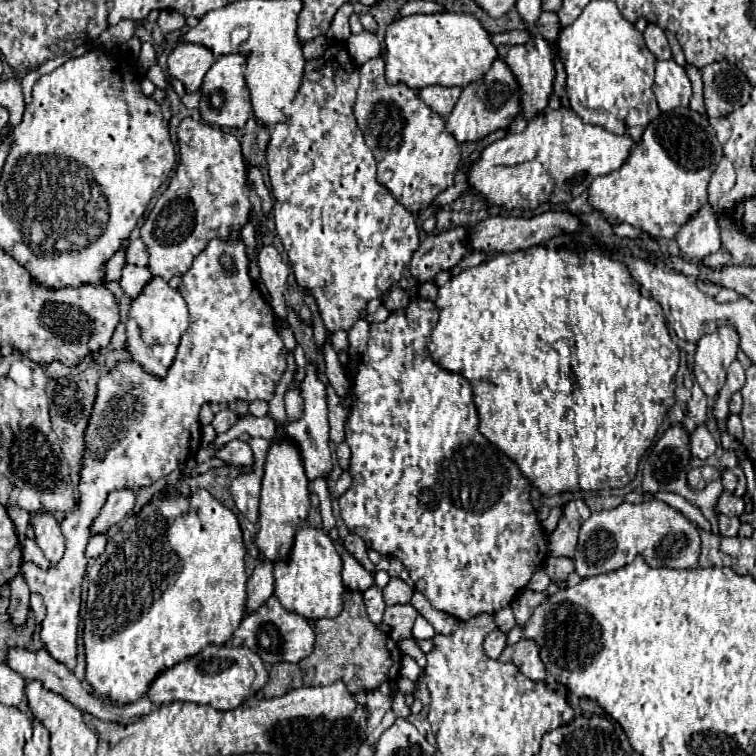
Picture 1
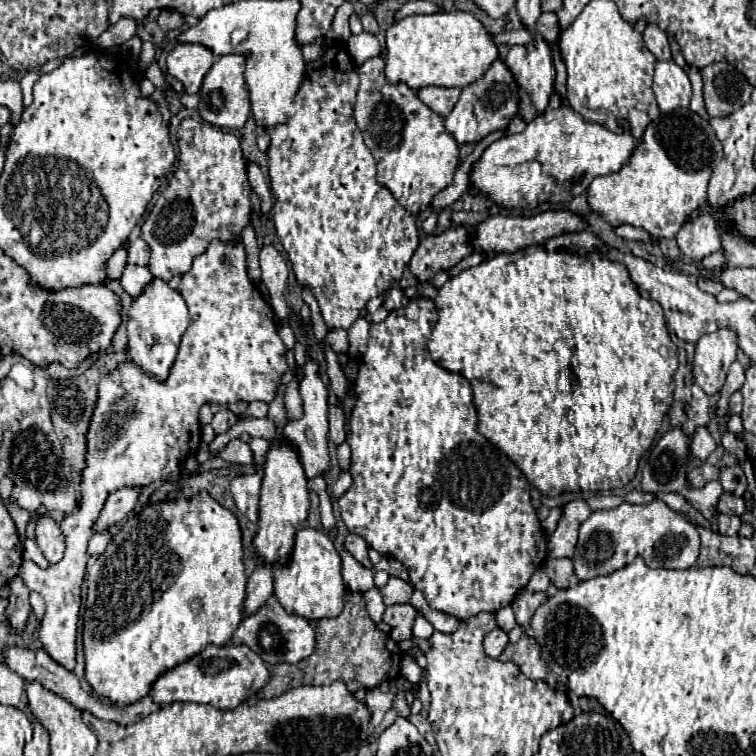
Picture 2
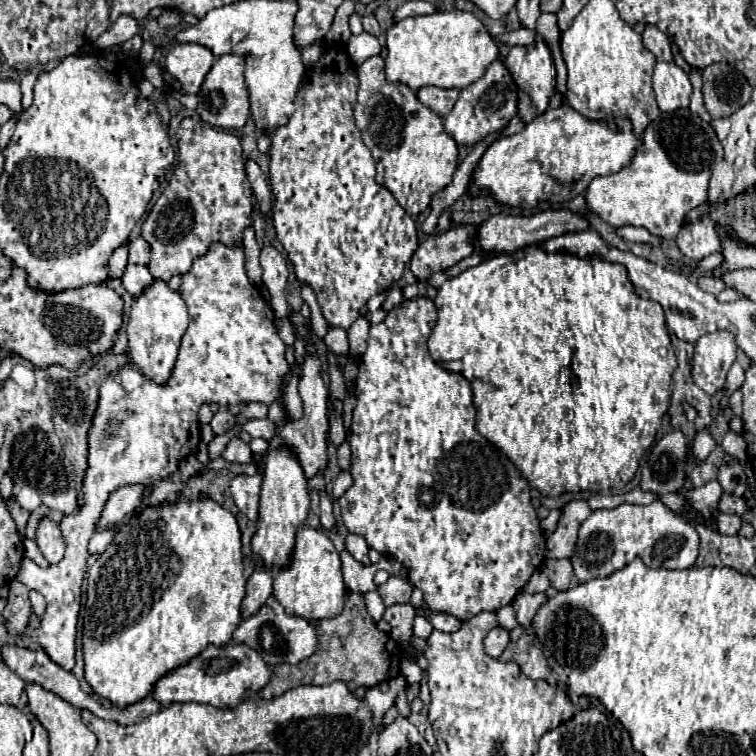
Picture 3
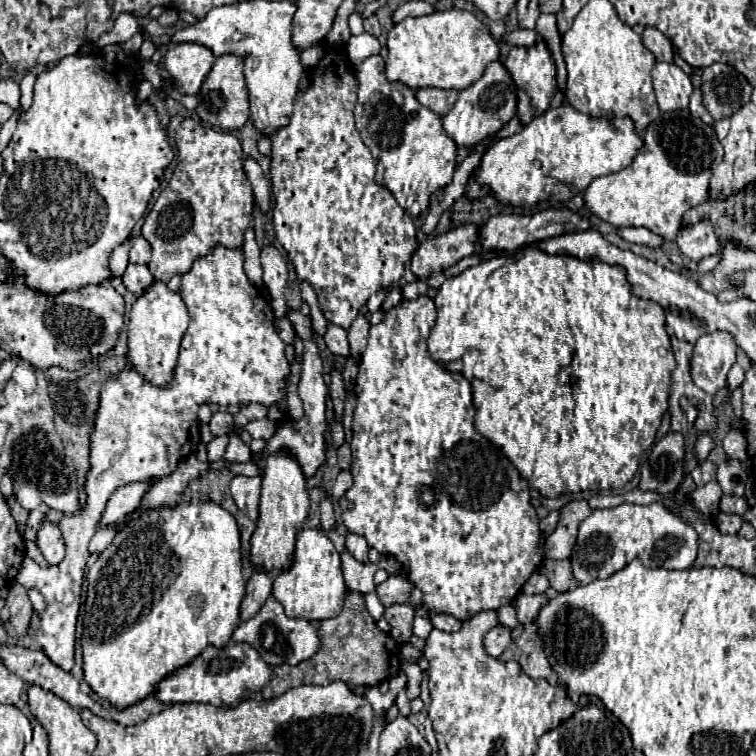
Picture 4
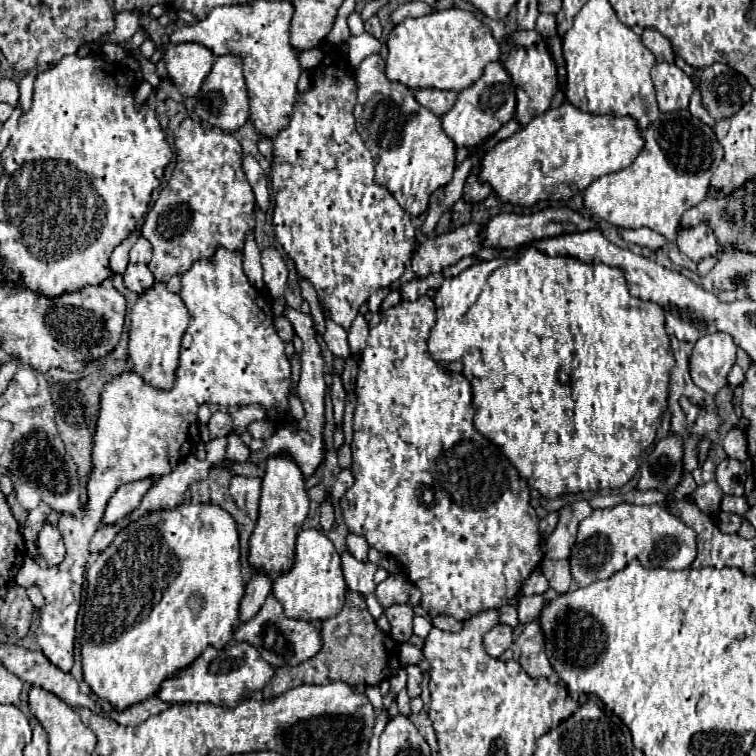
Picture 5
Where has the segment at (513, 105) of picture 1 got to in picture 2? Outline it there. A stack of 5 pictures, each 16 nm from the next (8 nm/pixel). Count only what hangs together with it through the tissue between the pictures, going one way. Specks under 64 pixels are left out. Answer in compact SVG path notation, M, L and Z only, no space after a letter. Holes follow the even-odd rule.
M496 60L490 64L490 68L480 80L472 82L460 92L456 106L444 118L444 126L446 126L446 132L454 136L458 144L476 144L484 136L496 130L504 130L516 114L518 114L518 86L510 70L506 68L506 64L502 60Z

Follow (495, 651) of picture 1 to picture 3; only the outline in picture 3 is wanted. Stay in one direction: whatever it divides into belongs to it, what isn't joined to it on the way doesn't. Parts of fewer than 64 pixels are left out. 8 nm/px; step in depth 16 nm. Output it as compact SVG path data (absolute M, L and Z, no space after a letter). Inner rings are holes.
M496 626L492 628L486 638L484 638L484 648L486 648L486 654L492 656L492 658L498 658L506 646L510 644L510 630L502 628L502 626Z

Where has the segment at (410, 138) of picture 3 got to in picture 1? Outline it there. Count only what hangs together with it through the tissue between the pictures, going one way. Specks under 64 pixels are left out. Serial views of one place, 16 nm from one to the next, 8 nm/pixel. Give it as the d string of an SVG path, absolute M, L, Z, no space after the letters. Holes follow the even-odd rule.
M380 56L364 62L360 66L360 88L358 98L354 106L354 116L358 122L358 128L364 132L364 142L368 148L372 148L372 154L378 162L378 176L376 180L386 186L392 196L408 208L412 214L426 210L436 194L452 186L454 174L460 168L460 144L454 140L454 136L446 130L444 118L436 112L432 112L416 94L416 90L408 88L406 84L388 84L384 78L384 60Z

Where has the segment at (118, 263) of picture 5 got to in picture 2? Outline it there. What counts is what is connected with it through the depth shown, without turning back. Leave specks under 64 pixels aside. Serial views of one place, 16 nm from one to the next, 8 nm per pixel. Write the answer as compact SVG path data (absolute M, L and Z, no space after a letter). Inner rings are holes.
M126 246L118 248L112 258L108 260L108 280L118 280L124 272L124 266L126 266L126 256L128 256L128 250Z

